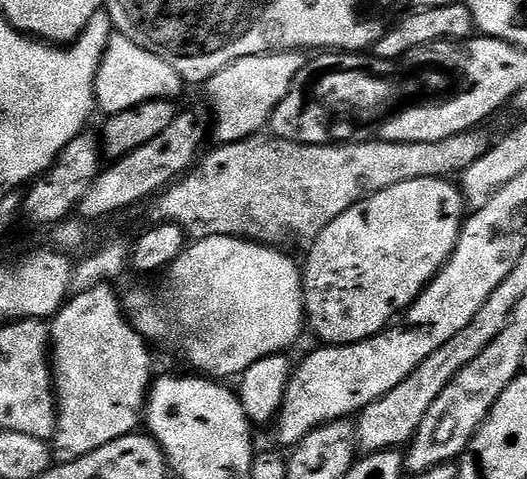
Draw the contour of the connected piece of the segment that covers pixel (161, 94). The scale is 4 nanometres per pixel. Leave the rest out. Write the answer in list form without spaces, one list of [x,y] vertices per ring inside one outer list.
[[[113,32],[100,67],[96,70],[96,105],[104,115],[121,113],[147,101],[166,101],[179,98],[182,78],[166,59],[158,59],[150,51],[138,47],[122,34]]]

